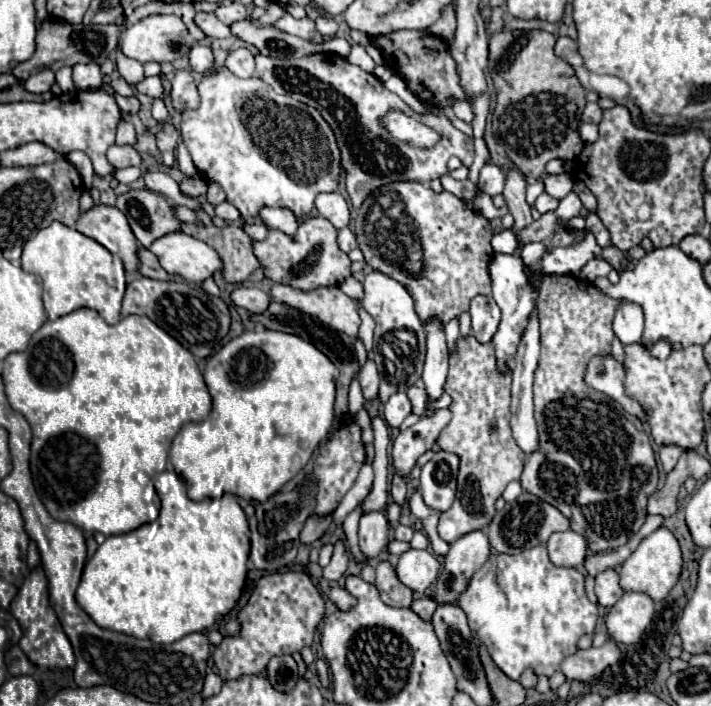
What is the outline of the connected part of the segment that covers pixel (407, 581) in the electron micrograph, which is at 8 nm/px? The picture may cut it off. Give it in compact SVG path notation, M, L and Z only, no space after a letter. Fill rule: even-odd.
M410 548L400 556L396 566L398 580L410 590L420 594L438 578L438 572L440 572L440 562L428 550Z

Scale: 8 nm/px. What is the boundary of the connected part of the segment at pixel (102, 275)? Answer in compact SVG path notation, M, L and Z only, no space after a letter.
M52 222L48 228L40 230L24 244L22 270L42 278L44 308L50 320L66 316L78 308L96 310L108 324L120 320L120 304L127 286L123 264L118 258L114 262L114 256L102 244L78 230L60 222Z

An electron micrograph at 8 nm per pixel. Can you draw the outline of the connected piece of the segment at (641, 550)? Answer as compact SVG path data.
M658 528L650 536L646 536L632 552L632 556L622 564L620 586L626 592L644 592L654 602L658 602L670 594L674 584L678 582L680 572L682 572L682 552L680 552L678 540L668 528Z

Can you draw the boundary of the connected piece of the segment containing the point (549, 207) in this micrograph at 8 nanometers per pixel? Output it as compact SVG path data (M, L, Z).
M542 194L542 196L538 196L538 200L536 200L536 210L540 212L540 214L546 214L546 212L552 212L552 210L556 210L558 208L558 200L556 198L552 198L550 194Z

